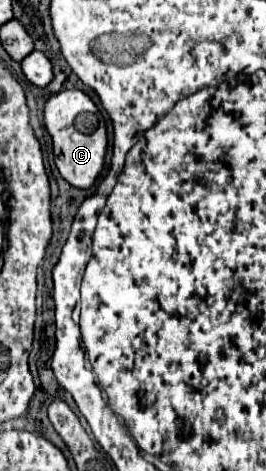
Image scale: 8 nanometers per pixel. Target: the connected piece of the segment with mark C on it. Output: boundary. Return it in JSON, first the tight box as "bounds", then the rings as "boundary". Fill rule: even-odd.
{"bounds":[44,89,108,189],"boundary":[[[70,89],[70,91],[62,91],[58,95],[52,95],[46,101],[44,107],[44,125],[52,137],[52,145],[54,145],[54,163],[60,171],[60,175],[76,189],[90,189],[98,175],[104,169],[104,159],[106,159],[106,149],[108,149],[108,137],[106,137],[106,126],[103,119],[99,121],[98,127],[92,135],[84,135],[80,131],[76,131],[74,127],[74,119],[76,115],[90,111],[90,113],[100,113],[98,107],[94,105],[94,101],[78,89]]]}

